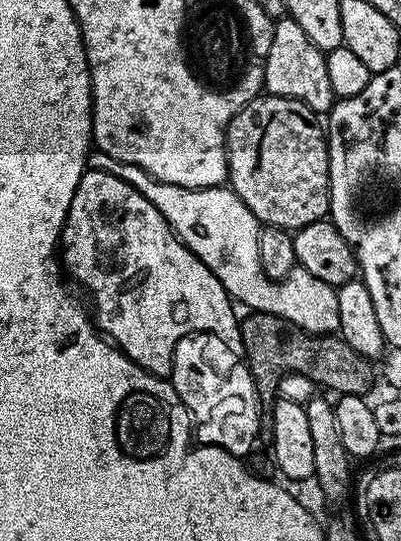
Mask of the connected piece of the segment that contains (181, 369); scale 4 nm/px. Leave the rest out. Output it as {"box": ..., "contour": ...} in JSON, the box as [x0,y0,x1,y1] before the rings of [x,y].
{"box":[170,331,262,457],"contour":[[[198,331],[178,341],[172,354],[172,373],[170,382],[178,393],[178,397],[187,407],[189,416],[194,420],[194,435],[201,444],[209,447],[221,447],[226,453],[237,457],[245,457],[252,451],[256,438],[260,435],[260,410],[262,404],[256,395],[256,386],[252,374],[248,372],[248,364],[239,354],[231,351],[229,340],[216,333]]]}

